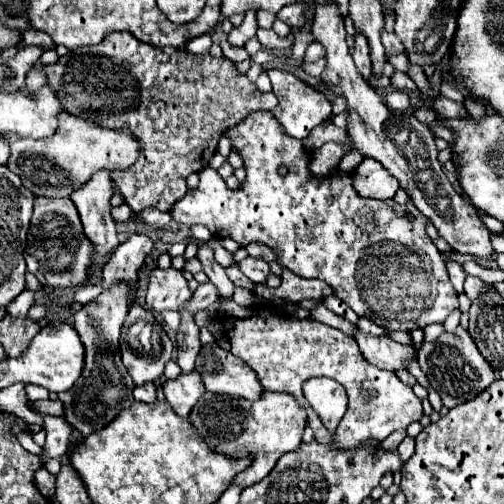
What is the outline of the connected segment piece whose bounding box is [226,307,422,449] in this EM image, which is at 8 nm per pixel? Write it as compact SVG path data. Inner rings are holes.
M270 307L254 311L248 319L228 319L226 333L232 343L232 355L246 361L248 367L258 375L258 381L268 391L288 391L304 405L308 413L308 425L314 431L316 441L328 445L334 441L336 447L356 447L362 441L378 439L384 441L392 431L406 429L410 423L420 421L422 401L414 391L404 385L396 373L376 369L360 357L360 349L352 335L346 335L324 323L312 319L286 319ZM310 377L332 377L348 393L348 411L344 413L334 439L322 425L316 411L310 407L302 393L302 383Z

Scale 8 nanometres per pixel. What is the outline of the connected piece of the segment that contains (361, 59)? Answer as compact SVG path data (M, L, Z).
M356 33L356 45L354 45L354 63L360 69L360 73L364 77L368 77L372 73L372 61L370 61L370 45L368 39L362 33Z

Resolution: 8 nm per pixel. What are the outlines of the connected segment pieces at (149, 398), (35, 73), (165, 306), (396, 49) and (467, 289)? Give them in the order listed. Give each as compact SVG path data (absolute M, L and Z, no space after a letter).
M146 383L146 385L134 387L134 399L142 401L142 403L156 401L156 387L154 387L154 383Z
M30 69L26 75L26 89L28 91L36 91L40 89L40 85L46 83L46 73L42 69Z
M152 269L150 283L146 293L146 305L154 313L162 311L180 311L184 303L192 297L188 289L188 281L184 279L182 271L176 269Z
M382 29L382 45L386 47L386 53L388 53L388 55L404 53L404 45L402 45L402 41L396 37L396 33L388 33L386 29Z
M468 275L464 282L464 292L471 301L474 301L481 293L484 282L476 276Z

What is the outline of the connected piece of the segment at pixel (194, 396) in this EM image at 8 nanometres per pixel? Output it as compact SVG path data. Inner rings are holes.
M198 371L180 373L176 379L170 379L162 385L166 401L180 417L188 417L196 401L204 395L204 383Z

